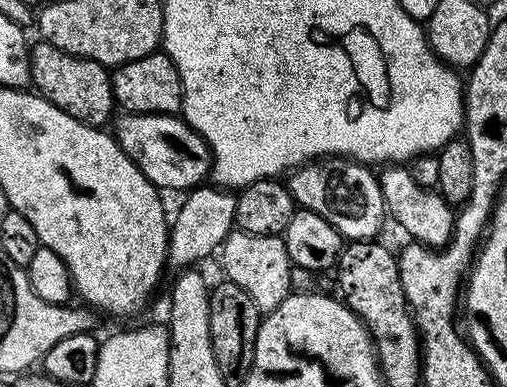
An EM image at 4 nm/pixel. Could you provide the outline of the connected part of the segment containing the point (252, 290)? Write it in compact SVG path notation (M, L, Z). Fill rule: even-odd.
M238 229L230 230L222 241L220 257L224 278L239 286L248 295L258 312L266 313L273 310L292 290L293 266L287 255L284 238L278 234L255 236Z

